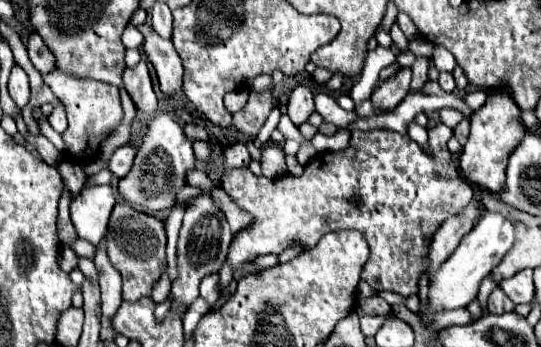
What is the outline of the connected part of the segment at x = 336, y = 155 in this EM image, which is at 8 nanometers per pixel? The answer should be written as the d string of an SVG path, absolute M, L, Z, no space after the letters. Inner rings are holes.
M438 124L428 130L430 136L430 152L426 154L410 136L402 136L394 130L354 130L350 138L350 146L344 152L320 152L312 158L302 176L282 174L276 178L254 176L248 168L230 170L224 178L224 192L252 216L252 224L234 234L226 264L232 270L242 268L258 256L280 254L294 242L302 242L304 248L312 248L318 238L332 230L358 230L368 246L370 258L366 262L366 280L376 292L392 290L402 296L410 296L418 292L418 278L428 268L428 246L426 236L434 234L436 228L452 214L460 212L460 208L472 202L472 186L460 178L456 164L452 162L452 154L446 148L446 142L452 138L452 128ZM358 194L360 204L350 204L350 198Z

